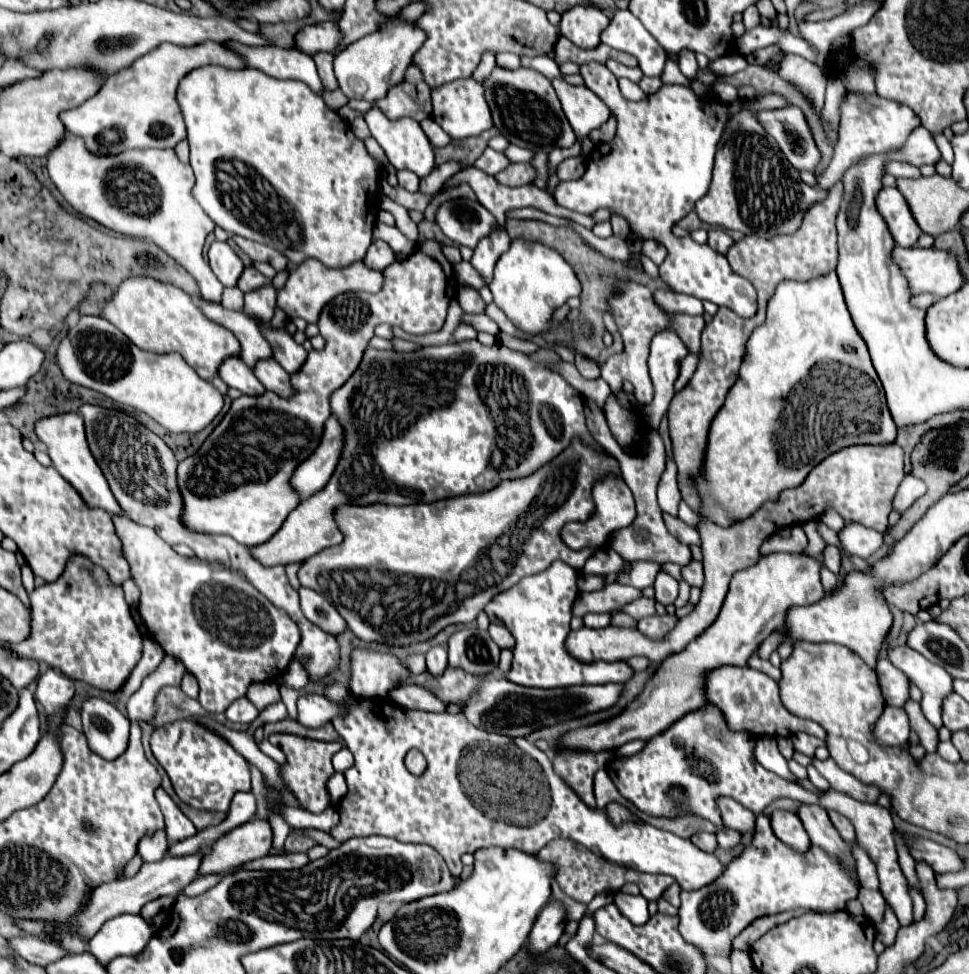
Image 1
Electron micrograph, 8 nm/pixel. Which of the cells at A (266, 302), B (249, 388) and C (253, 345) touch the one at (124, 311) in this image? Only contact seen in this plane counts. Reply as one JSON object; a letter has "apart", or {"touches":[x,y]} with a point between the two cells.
{"A":"apart","B":{"touches":[225,360]},"C":{"touches":[220,325]}}

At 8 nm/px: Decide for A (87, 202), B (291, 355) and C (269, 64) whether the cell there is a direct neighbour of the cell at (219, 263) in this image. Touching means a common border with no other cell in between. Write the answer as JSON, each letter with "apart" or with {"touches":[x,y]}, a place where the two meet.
{"A":{"touches":[212,272]},"B":"apart","C":"apart"}

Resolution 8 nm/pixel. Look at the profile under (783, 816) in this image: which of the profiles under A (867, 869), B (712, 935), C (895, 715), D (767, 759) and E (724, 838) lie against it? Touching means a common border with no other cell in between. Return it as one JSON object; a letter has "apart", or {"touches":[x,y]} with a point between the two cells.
{"A":"apart","B":{"touches":[783,841]},"C":"apart","D":"apart","E":"apart"}

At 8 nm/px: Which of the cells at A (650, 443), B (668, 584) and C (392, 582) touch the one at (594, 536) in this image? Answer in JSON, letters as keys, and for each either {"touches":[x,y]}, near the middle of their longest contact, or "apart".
{"A":{"touches":[635,509]},"B":"apart","C":{"touches":[586,518]}}

